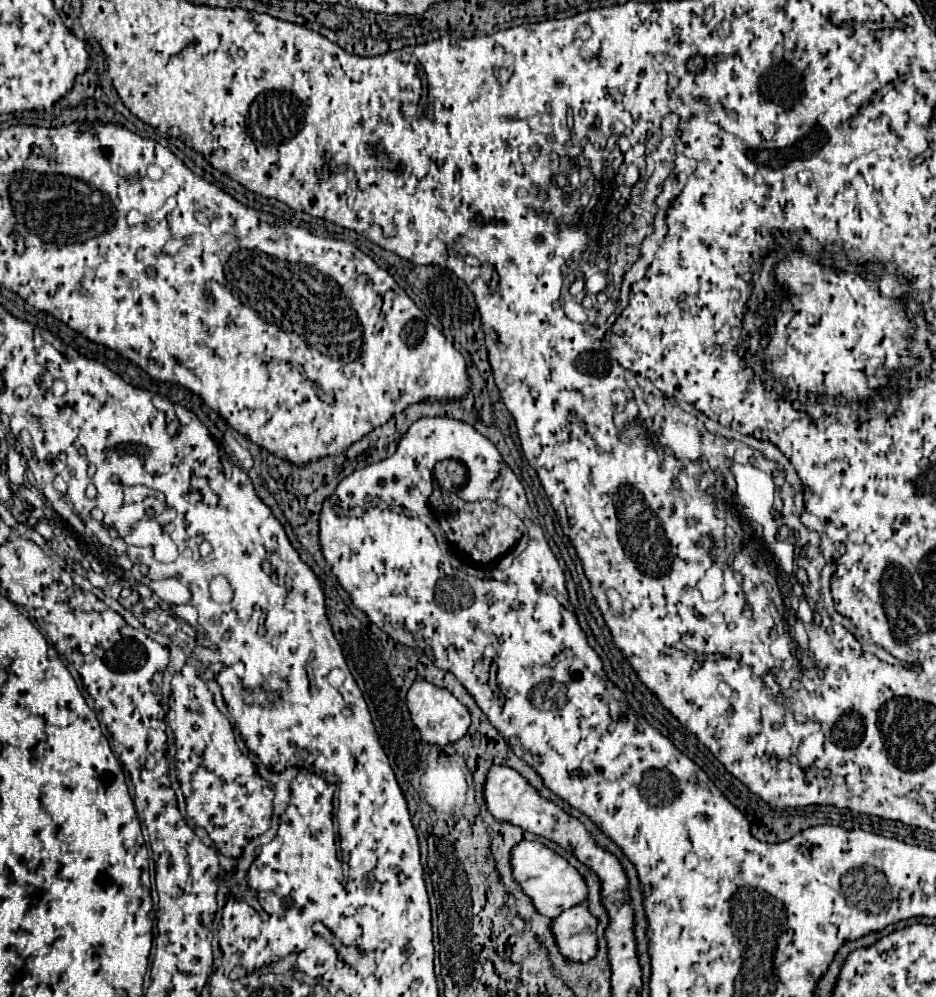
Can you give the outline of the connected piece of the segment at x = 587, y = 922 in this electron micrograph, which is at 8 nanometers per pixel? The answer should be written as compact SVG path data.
M585 902L553 918L551 930L561 956L571 962L587 962L593 958L597 950L595 926L597 920L591 916Z

